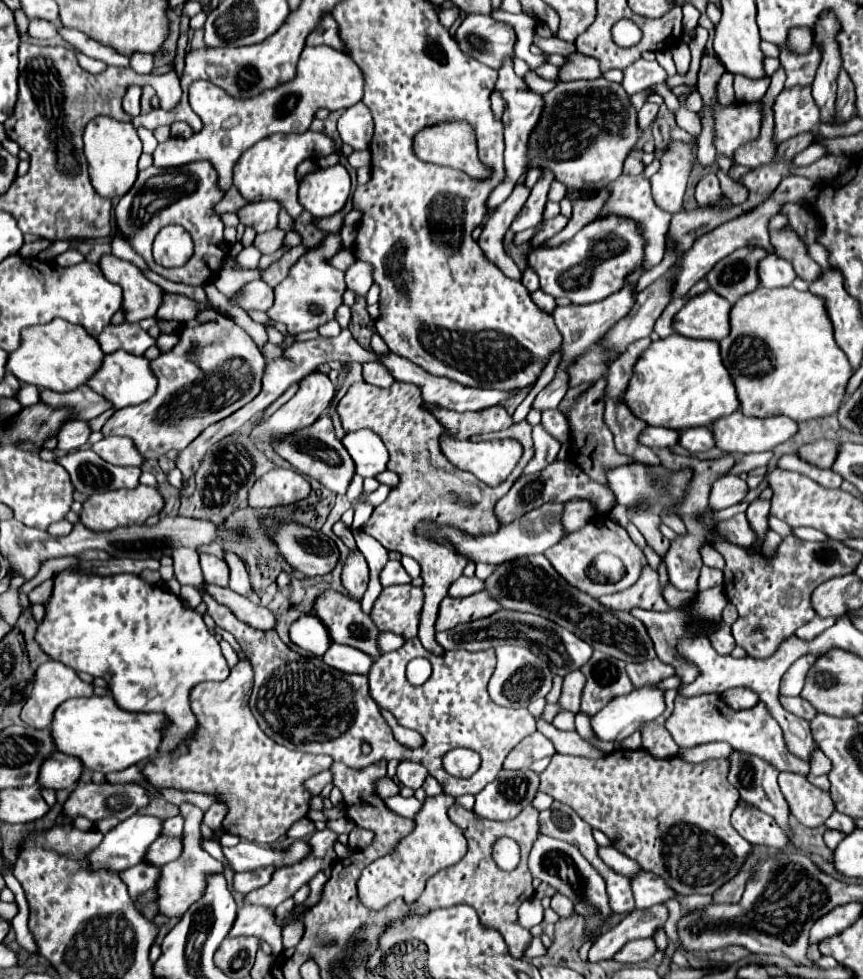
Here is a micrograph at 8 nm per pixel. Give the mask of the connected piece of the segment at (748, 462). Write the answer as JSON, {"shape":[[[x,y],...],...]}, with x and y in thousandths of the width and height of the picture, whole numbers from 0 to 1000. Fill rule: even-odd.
{"shape":[[[882,462],[882,464],[861,464],[861,466],[854,466],[852,470],[852,476],[842,482],[842,484],[861,484],[861,482],[868,482],[877,476],[889,476],[891,470],[896,468],[896,462]]]}

